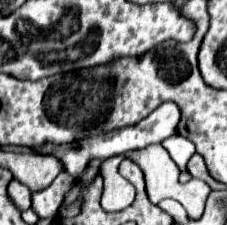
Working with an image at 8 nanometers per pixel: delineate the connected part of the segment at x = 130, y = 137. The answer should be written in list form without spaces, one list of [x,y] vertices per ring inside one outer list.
[[[167,102],[167,104],[161,104],[157,110],[153,110],[147,118],[143,118],[139,124],[131,126],[131,128],[121,128],[121,130],[115,130],[115,132],[107,132],[107,134],[99,134],[95,138],[87,138],[81,142],[81,148],[79,150],[67,150],[67,152],[59,152],[55,154],[55,158],[59,158],[67,172],[77,178],[83,174],[83,168],[87,166],[87,162],[91,158],[109,158],[113,154],[119,154],[119,152],[127,152],[127,150],[139,150],[139,148],[145,148],[149,144],[157,144],[157,142],[163,142],[165,138],[173,136],[177,132],[177,124],[179,124],[179,108],[175,108],[175,104]]]

